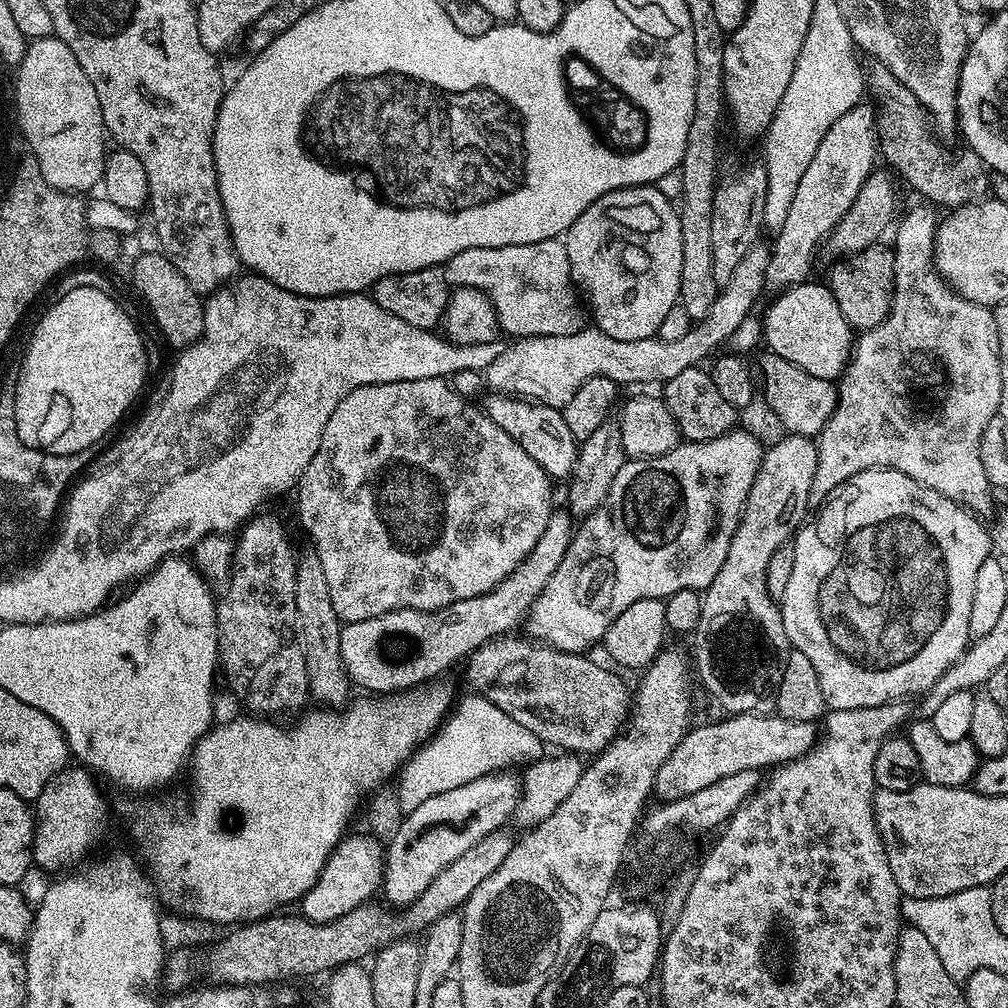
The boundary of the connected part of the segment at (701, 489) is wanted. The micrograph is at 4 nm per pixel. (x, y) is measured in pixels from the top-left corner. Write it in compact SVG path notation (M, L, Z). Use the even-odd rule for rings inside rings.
M733 430L713 440L681 442L666 454L651 456L649 460L625 459L624 465L618 470L618 474L609 488L606 507L595 514L589 515L583 521L585 522L584 532L577 531L573 535L570 546L562 558L558 570L554 570L550 582L546 582L546 586L530 606L526 617L526 628L528 624L529 632L527 635L533 641L547 644L549 648L557 648L563 652L584 654L589 651L587 648L592 648L595 644L597 647L603 641L610 622L614 622L614 618L618 618L618 614L622 614L622 610L626 610L626 606L631 606L633 602L638 602L642 598L664 600L674 595L678 590L700 592L708 589L714 582L718 570L722 570L722 562L726 562L726 554L730 550L732 535L736 533L736 527L740 524L740 517L744 514L744 505L748 502L752 483L756 477L756 472L760 469L760 461L763 460L766 451L765 445L760 445L758 437L751 436L748 432L740 431Z

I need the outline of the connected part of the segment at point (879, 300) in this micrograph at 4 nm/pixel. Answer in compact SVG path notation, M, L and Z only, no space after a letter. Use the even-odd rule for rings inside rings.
M873 246L855 252L852 256L846 256L835 261L832 273L826 279L827 288L832 291L838 302L838 310L851 324L853 329L863 330L873 328L888 317L888 311L892 305L892 290L894 288L894 258L893 249Z

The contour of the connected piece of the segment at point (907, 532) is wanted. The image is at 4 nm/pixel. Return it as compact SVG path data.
M893 468L862 470L862 474L854 474L854 478L834 489L821 504L824 505L821 506L820 513L801 532L799 529L795 533L794 543L791 545L794 570L790 573L790 582L786 582L786 590L779 606L784 636L792 643L791 647L795 651L810 658L810 666L814 666L814 674L820 683L825 705L829 709L838 710L880 708L884 704L903 701L903 696L916 696L927 688L928 691L935 689L937 682L957 664L969 647L968 631L970 606L974 606L974 578L978 578L978 569L982 567L982 562L989 560L994 552L989 529L983 528L976 521L979 519L963 504L957 504L950 497L938 494L938 490L930 490L914 482L914 478Z

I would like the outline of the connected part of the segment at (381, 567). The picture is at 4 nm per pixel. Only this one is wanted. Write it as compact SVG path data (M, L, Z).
M422 378L410 382L390 382L389 384L371 384L354 390L344 398L334 410L330 422L326 422L326 430L322 434L322 442L318 454L306 466L298 485L300 492L300 516L304 519L304 528L312 535L314 551L322 562L322 574L326 574L326 582L330 585L330 602L334 602L334 614L344 624L362 622L366 618L378 618L396 608L413 608L423 612L433 612L436 608L448 608L462 598L478 598L478 594L486 594L494 590L513 572L522 561L534 550L534 542L542 538L542 530L546 530L548 518L554 511L552 505L553 481L475 403L459 396L451 383L444 378Z

